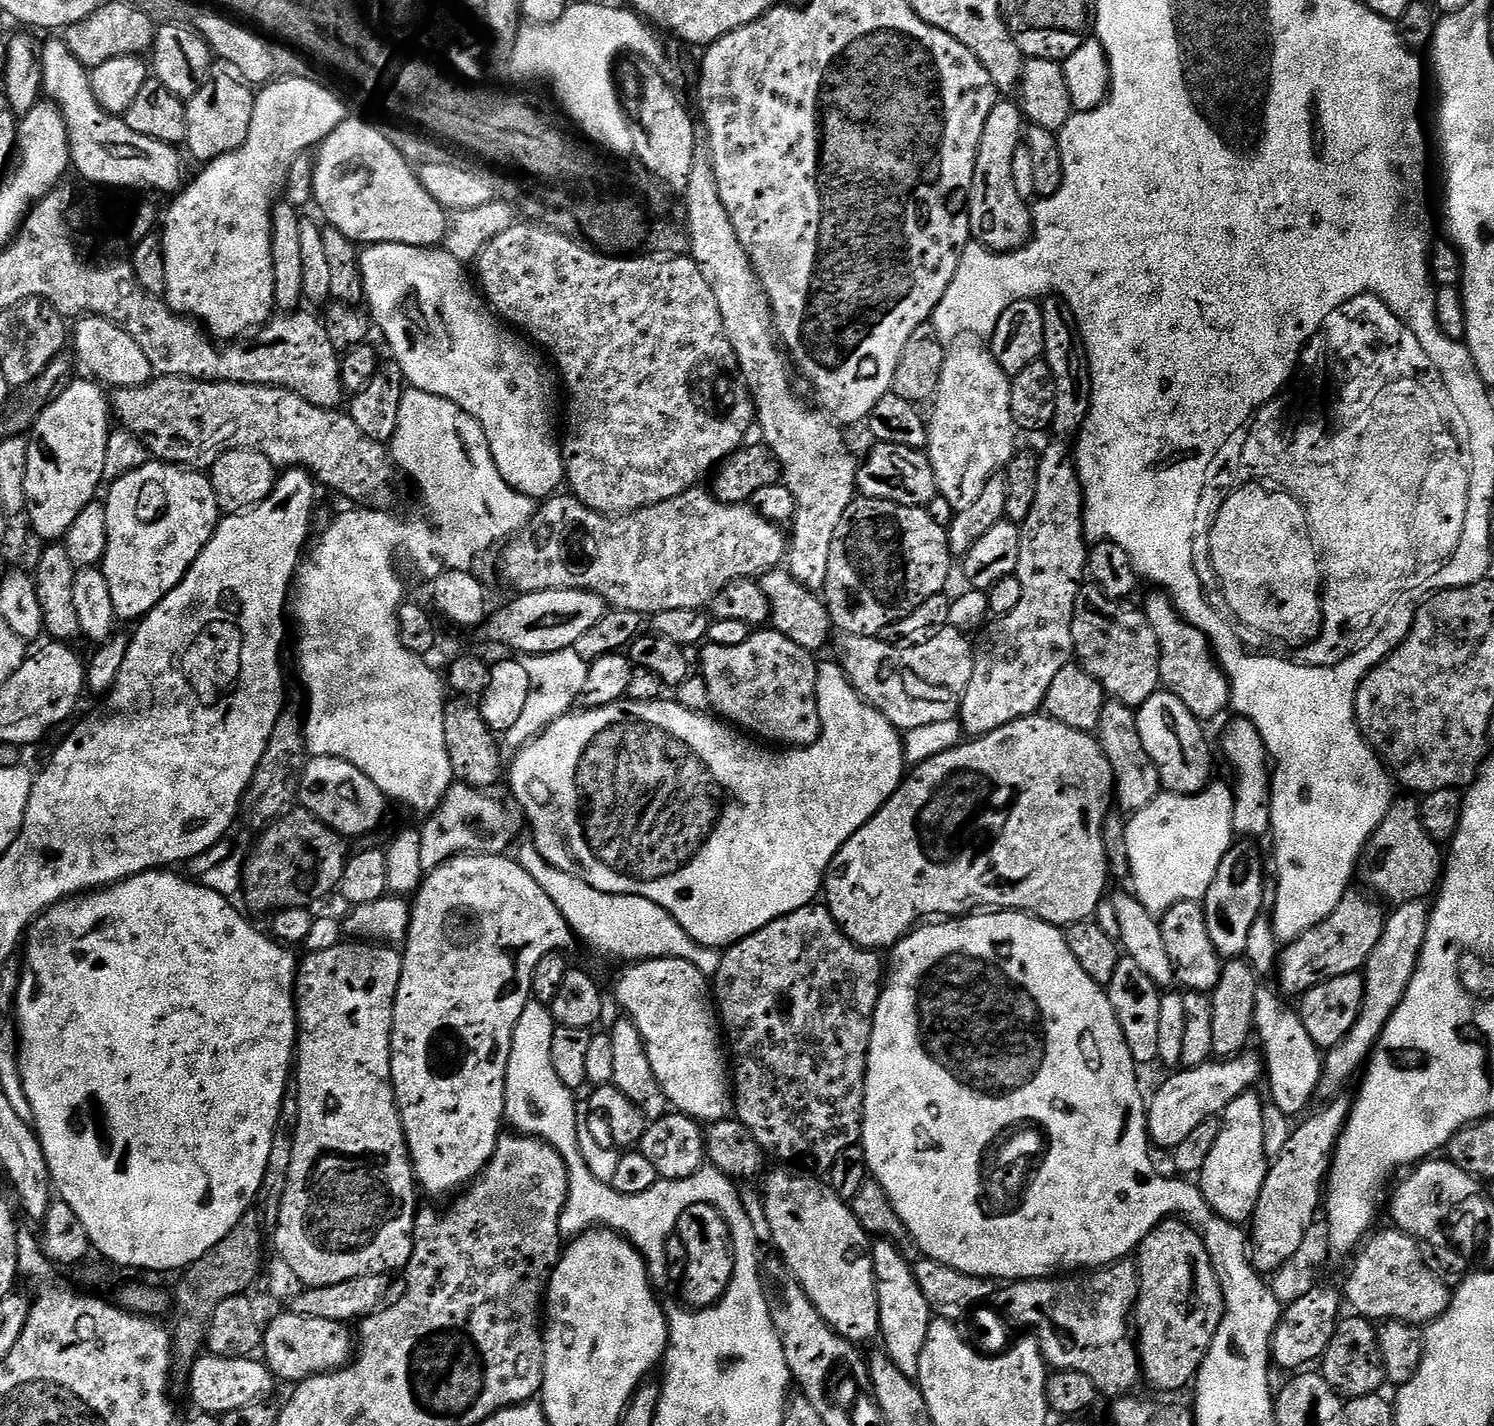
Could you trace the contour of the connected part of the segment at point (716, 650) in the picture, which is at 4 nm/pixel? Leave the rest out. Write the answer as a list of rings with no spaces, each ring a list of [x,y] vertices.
[[[768,630],[753,631],[746,638],[746,642],[738,642],[738,646],[705,643],[699,649],[699,675],[706,678],[715,715],[723,718],[729,725],[772,746],[809,748],[820,739],[820,707],[816,687],[821,669],[816,665],[817,657],[798,646],[798,642],[786,638],[786,634],[775,630],[764,631]]]

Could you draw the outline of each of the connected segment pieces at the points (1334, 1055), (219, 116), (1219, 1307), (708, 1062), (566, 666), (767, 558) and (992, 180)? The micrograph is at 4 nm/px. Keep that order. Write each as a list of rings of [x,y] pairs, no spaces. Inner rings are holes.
[[[1415,900],[1409,904],[1401,904],[1396,912],[1387,917],[1384,924],[1384,933],[1374,946],[1374,954],[1370,954],[1368,963],[1363,969],[1364,977],[1364,1005],[1356,1019],[1356,1025],[1352,1028],[1345,1040],[1338,1042],[1338,1046],[1327,1049],[1322,1059],[1324,1069],[1320,1075],[1319,1095],[1324,1098],[1336,1098],[1340,1092],[1352,1080],[1356,1071],[1359,1073],[1365,1067],[1366,1061],[1371,1057],[1372,1049],[1380,1040],[1382,1030],[1386,1022],[1394,1014],[1394,1010],[1402,1002],[1406,994],[1416,964],[1420,961],[1420,951],[1426,942],[1426,930],[1430,908],[1427,903]]]
[[[218,72],[186,101],[186,148],[199,162],[217,160],[222,154],[238,150],[246,142],[246,134],[250,134],[250,118],[254,118],[256,92],[239,75]]]
[[[1166,1219],[1143,1240],[1138,1249],[1140,1297],[1134,1309],[1134,1324],[1138,1329],[1140,1366],[1143,1379],[1149,1380],[1160,1392],[1176,1392],[1195,1381],[1224,1317],[1224,1291],[1220,1288],[1216,1267],[1212,1265],[1212,1253],[1205,1237],[1203,1240],[1192,1228],[1195,1227],[1183,1219]]]
[[[641,960],[639,962],[629,963],[625,968],[628,969],[616,980],[616,989],[614,989],[616,1002],[623,1011],[624,1008],[628,1011],[625,1012],[627,1019],[633,1020],[638,1026],[638,1030],[642,1034],[644,1045],[646,1046],[646,1054],[650,1058],[650,1066],[654,1070],[654,1078],[658,1078],[658,1082],[666,1094],[669,1105],[677,1113],[691,1116],[697,1122],[715,1122],[729,1119],[730,1113],[734,1108],[734,1096],[730,1091],[730,1064],[726,1059],[725,1049],[722,1047],[722,1028],[718,1023],[718,1009],[713,997],[710,995],[709,977],[703,976],[688,960]]]
[[[575,650],[542,654],[541,656],[524,656],[523,664],[530,678],[530,690],[526,699],[526,706],[518,722],[511,726],[508,732],[503,733],[502,744],[505,749],[519,750],[529,744],[535,736],[540,736],[558,718],[567,716],[577,707],[582,686],[586,686],[588,665],[578,658]]]
[[[703,487],[691,488],[688,492],[683,492],[678,498],[670,498],[666,502],[658,502],[654,506],[646,506],[637,512],[631,512],[629,516],[604,516],[601,512],[595,512],[571,494],[553,494],[543,501],[536,509],[536,515],[532,517],[530,530],[507,541],[503,545],[504,557],[500,560],[500,572],[504,575],[504,580],[512,588],[517,588],[517,593],[541,592],[542,590],[578,590],[585,588],[599,596],[607,602],[609,609],[617,612],[638,612],[641,617],[648,618],[657,612],[666,610],[690,610],[691,608],[703,609],[711,605],[712,601],[723,588],[730,586],[730,582],[745,578],[756,578],[761,574],[772,571],[773,568],[781,567],[785,563],[786,553],[790,547],[789,541],[782,533],[781,525],[772,521],[756,511],[751,503],[747,504],[723,504],[711,491],[703,492]]]
[[[1004,98],[996,103],[994,110],[990,110],[990,118],[986,118],[986,130],[982,130],[982,142],[978,146],[976,155],[974,178],[968,195],[968,217],[972,227],[972,236],[975,243],[984,244],[993,252],[1015,252],[1023,248],[1032,239],[1032,208],[1029,201],[1018,194],[1014,186],[1014,177],[1011,174],[1011,162],[1014,161],[1014,152],[1022,144],[1020,131],[1026,128],[1026,121],[1022,115],[1019,103]]]

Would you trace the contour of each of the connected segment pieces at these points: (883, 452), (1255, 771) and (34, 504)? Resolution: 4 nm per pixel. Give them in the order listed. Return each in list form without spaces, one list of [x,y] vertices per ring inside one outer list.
[[[877,443],[875,447],[856,470],[856,487],[861,497],[889,500],[911,508],[924,508],[938,495],[936,475],[923,451],[886,443]]]
[[[1233,717],[1222,736],[1222,750],[1234,768],[1237,784],[1233,785],[1233,828],[1237,835],[1246,838],[1267,835],[1270,829],[1270,757],[1265,742],[1255,724],[1245,717]]]
[[[73,379],[42,410],[32,427],[28,442],[28,461],[26,462],[26,517],[32,523],[31,531],[45,542],[63,541],[65,534],[74,526],[74,518],[86,510],[90,501],[97,499],[100,484],[105,483],[106,442],[110,431],[110,400],[105,389],[95,379]]]

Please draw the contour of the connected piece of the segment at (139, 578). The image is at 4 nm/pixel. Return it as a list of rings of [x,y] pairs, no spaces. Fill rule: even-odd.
[[[149,462],[122,478],[111,481],[112,488],[106,495],[106,530],[108,545],[102,571],[106,586],[110,586],[110,598],[114,602],[117,621],[139,621],[147,616],[190,570],[190,566],[202,554],[202,550],[216,533],[216,525],[222,519],[219,502],[215,498],[211,479],[203,471],[175,464]]]

